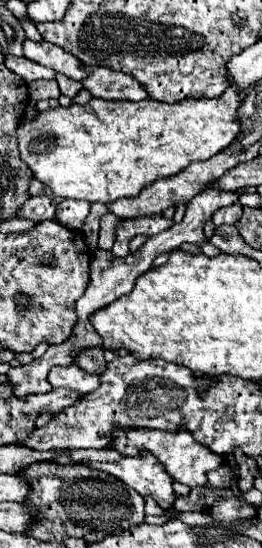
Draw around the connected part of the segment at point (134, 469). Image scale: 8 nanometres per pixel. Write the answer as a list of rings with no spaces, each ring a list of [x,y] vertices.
[[[143,453],[139,457],[125,457],[119,462],[82,461],[81,463],[121,479],[141,497],[153,497],[161,509],[173,507],[177,499],[173,489],[173,477],[165,471],[161,461],[149,453]]]

